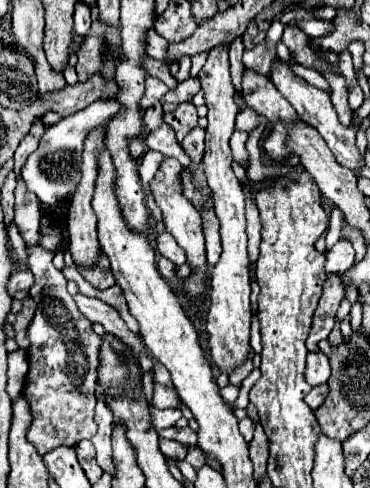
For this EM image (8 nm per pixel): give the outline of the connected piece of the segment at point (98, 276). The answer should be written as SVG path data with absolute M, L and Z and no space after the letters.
M101 255L97 267L91 267L91 271L81 271L81 275L95 287L95 289L107 289L115 285L115 279L111 275L111 267L107 263L107 257Z

